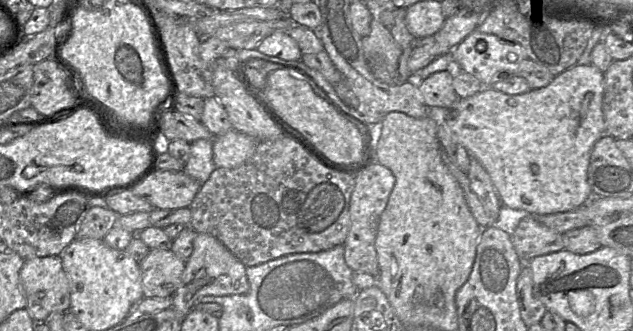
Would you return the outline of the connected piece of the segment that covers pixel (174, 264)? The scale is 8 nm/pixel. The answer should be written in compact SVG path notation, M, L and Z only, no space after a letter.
M150 249L148 255L139 262L143 296L145 298L172 297L181 284L186 261L179 258L171 249Z

